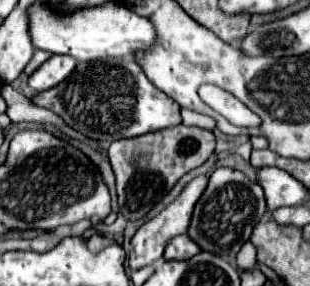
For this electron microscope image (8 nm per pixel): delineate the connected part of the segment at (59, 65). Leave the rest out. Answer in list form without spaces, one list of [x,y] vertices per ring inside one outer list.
[[[53,55],[29,77],[27,83],[35,93],[41,93],[59,85],[73,69],[75,69],[75,59],[69,59],[67,55]]]

